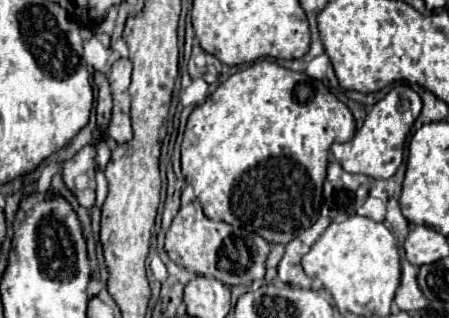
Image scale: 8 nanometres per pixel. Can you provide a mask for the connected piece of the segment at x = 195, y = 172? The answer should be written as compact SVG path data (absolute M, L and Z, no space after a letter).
M258 60L258 62L250 64L248 68L232 74L226 82L222 82L218 86L218 90L212 96L208 96L208 100L204 104L194 108L194 112L188 118L184 140L182 140L182 174L184 174L186 182L194 188L194 192L204 208L204 214L208 218L222 220L236 228L244 228L248 232L260 234L268 244L288 244L290 240L296 238L298 230L310 228L318 218L320 202L322 202L322 184L326 178L328 154L330 154L332 142L348 142L354 136L354 132L356 132L356 124L354 124L352 112L322 82L308 78L304 72L294 72L294 70L282 68L276 62Z

